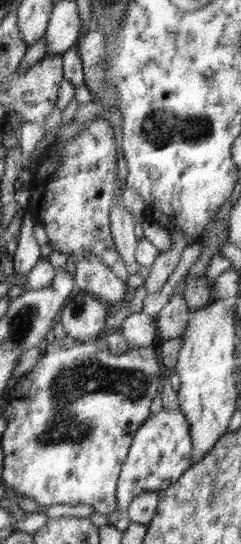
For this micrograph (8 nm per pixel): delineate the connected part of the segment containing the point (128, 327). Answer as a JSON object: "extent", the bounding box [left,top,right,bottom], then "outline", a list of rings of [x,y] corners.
{"extent":[119,312,156,349],"outline":[[[136,312],[124,318],[119,326],[119,332],[126,338],[130,349],[147,348],[156,345],[156,322],[146,312]]]}

